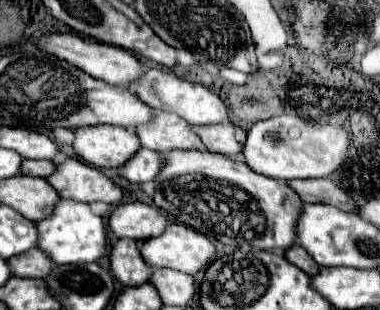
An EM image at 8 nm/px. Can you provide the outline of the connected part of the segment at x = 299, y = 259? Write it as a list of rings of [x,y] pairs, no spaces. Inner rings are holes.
[[[293,245],[291,251],[285,253],[285,257],[287,257],[289,261],[293,261],[293,265],[305,269],[309,275],[317,275],[317,273],[321,271],[321,267],[319,267],[317,263],[313,263],[311,255],[309,255],[301,245]]]

